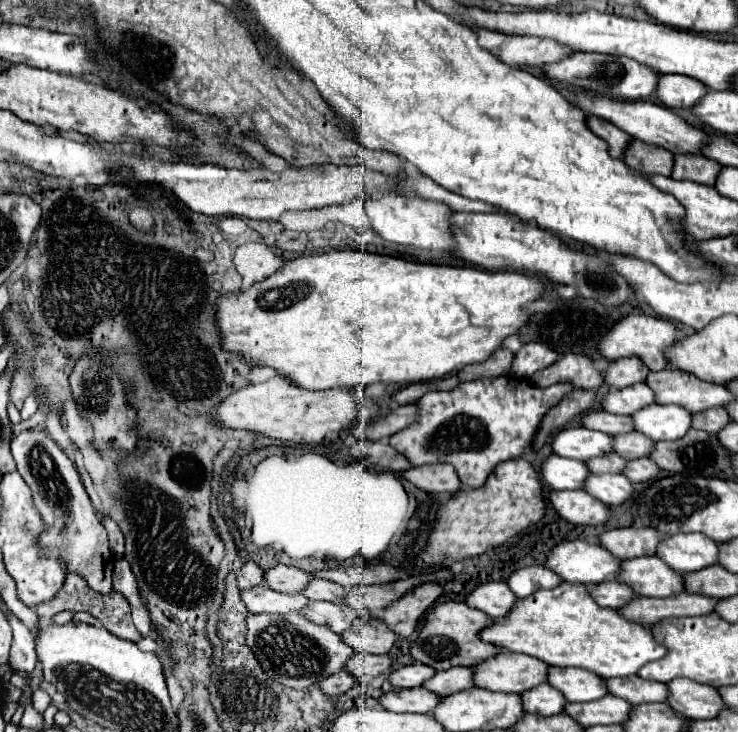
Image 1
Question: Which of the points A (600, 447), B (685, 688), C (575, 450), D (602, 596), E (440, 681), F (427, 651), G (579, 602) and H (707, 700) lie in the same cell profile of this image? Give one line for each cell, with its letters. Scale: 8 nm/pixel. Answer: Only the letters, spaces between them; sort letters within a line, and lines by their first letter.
A C
B H
D
E
F
G

